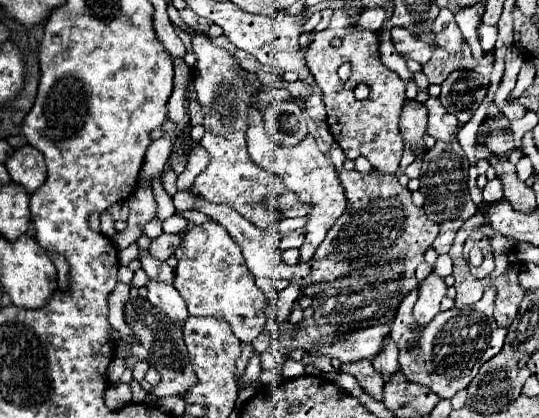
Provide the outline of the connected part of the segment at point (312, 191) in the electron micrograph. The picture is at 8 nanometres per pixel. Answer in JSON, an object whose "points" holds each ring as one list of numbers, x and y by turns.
{"points":[[252,110,248,120,250,120,250,128,248,128,246,136,248,136,250,158,260,168,280,176,282,182,288,186,288,190,296,192,302,202,310,202,312,204,312,212,306,216,308,218,308,224,306,224,308,234,306,234,306,240,304,240,304,244,300,248,300,262,308,262,314,256,314,252,320,246,320,242,326,238,330,226,334,226,336,220,340,218,340,214,344,214,344,210,346,210,344,188,338,184,334,166,326,160,324,152,320,150,318,142,312,136,308,136,306,140,302,140,300,144,290,146,290,148,276,146,276,144,272,144,272,140,268,138,268,134,264,130,264,122,262,122,260,110]]}

